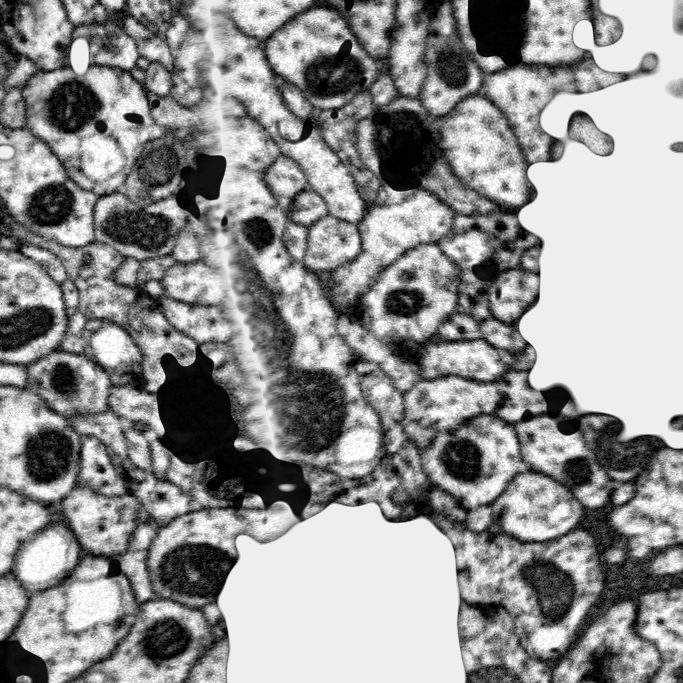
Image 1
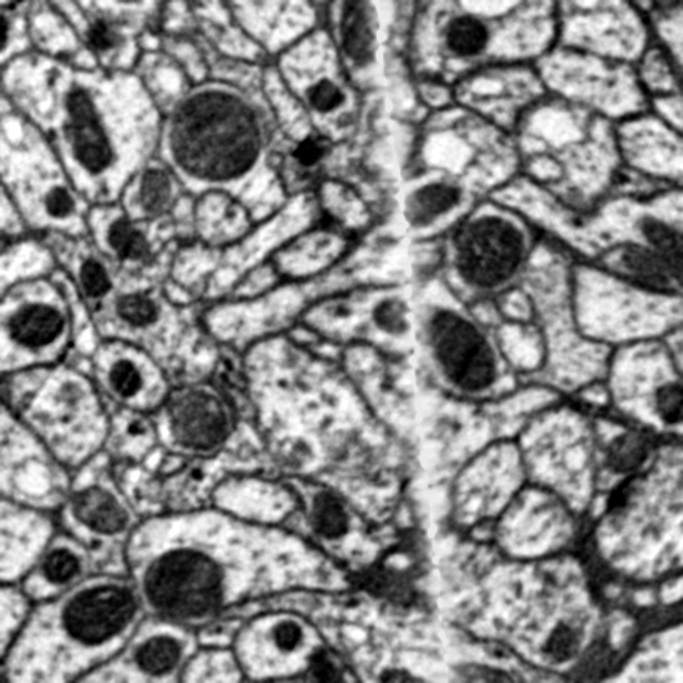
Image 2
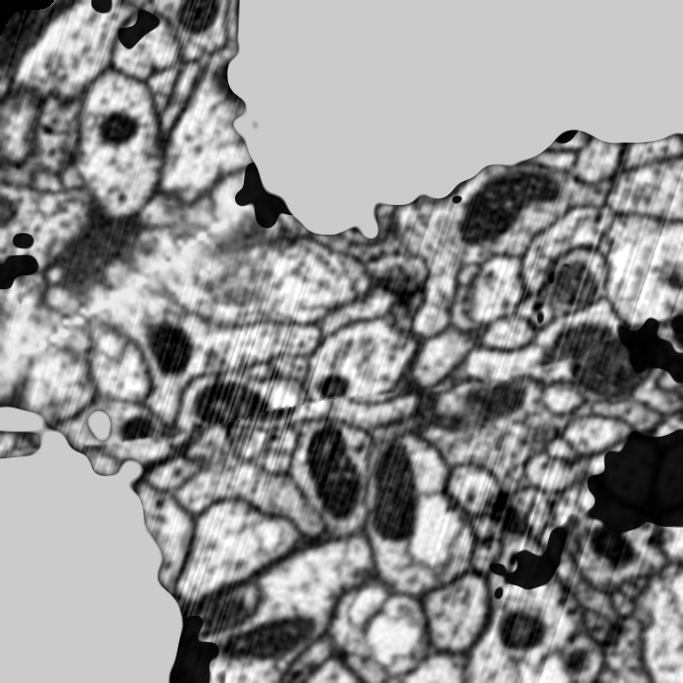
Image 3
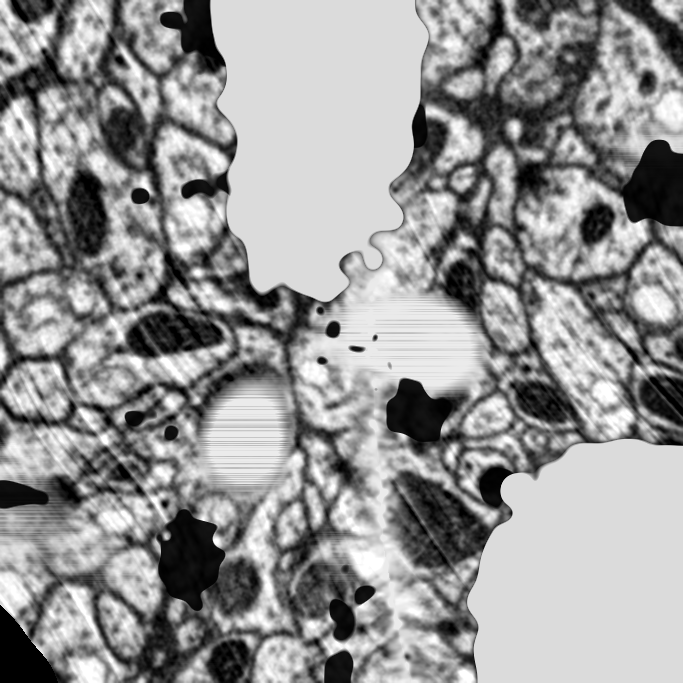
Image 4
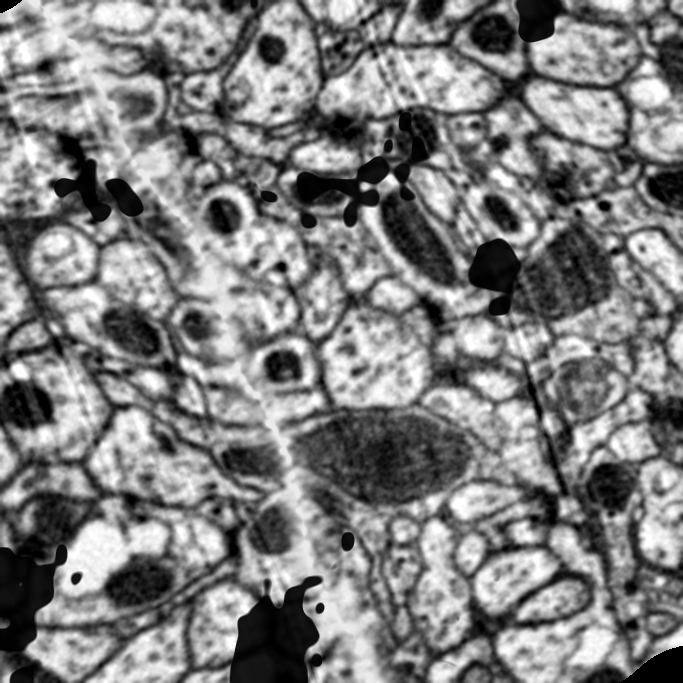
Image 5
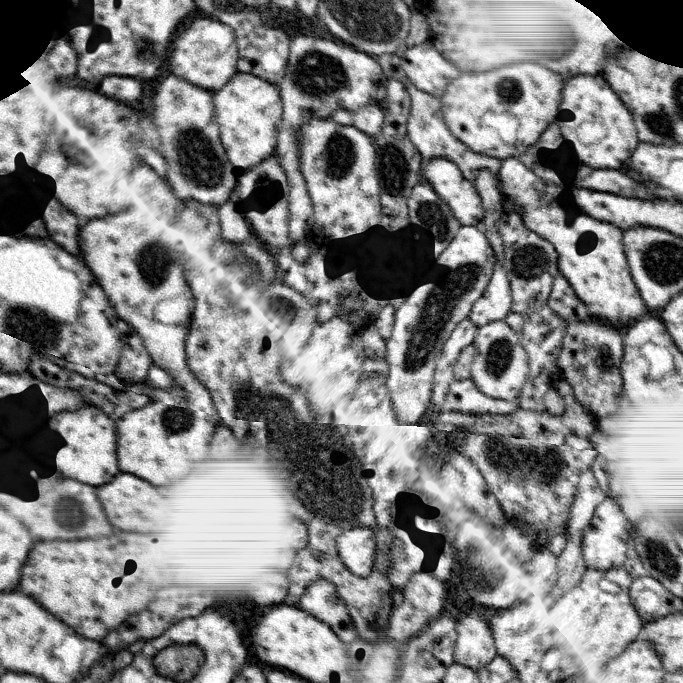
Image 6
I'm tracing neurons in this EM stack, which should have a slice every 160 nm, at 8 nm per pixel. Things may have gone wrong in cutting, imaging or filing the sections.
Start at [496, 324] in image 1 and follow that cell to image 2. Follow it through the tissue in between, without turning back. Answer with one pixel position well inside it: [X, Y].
[522, 344]

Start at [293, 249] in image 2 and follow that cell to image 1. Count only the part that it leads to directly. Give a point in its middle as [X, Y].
[331, 243]

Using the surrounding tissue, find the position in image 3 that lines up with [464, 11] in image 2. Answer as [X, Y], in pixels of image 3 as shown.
[538, 645]

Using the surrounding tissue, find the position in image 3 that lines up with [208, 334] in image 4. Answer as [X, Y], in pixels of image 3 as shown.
[382, 477]

